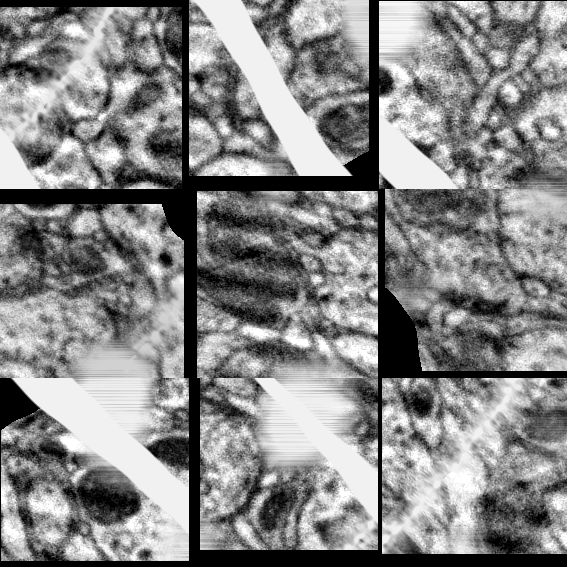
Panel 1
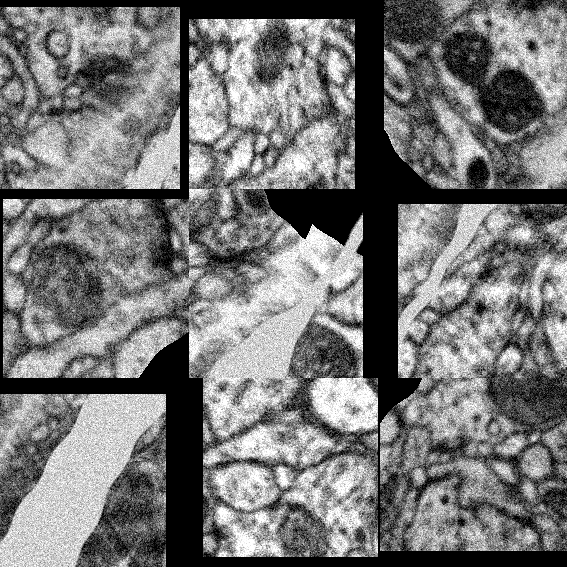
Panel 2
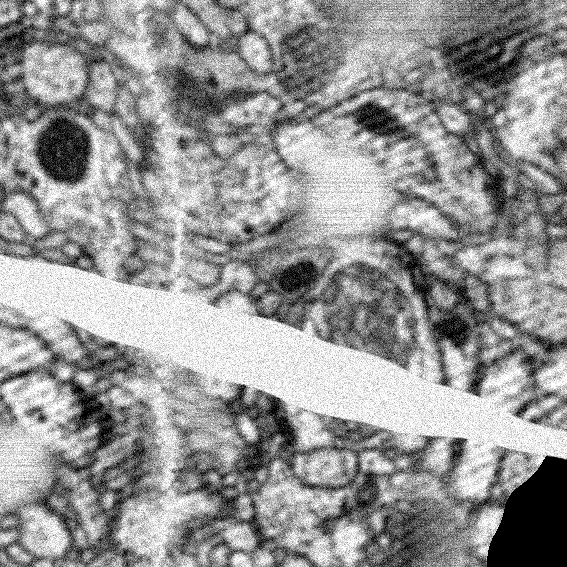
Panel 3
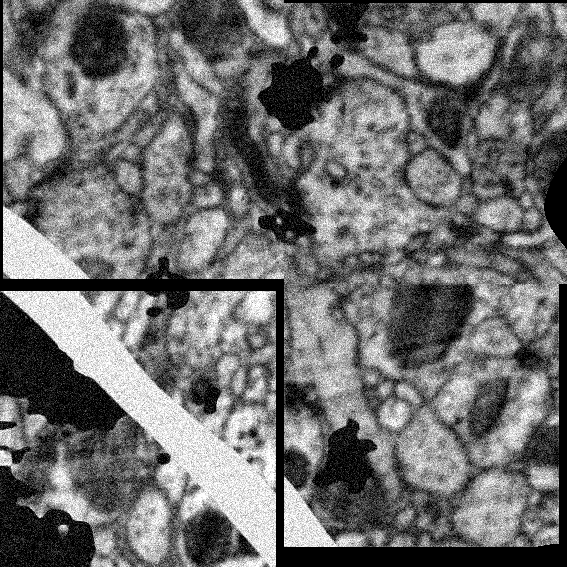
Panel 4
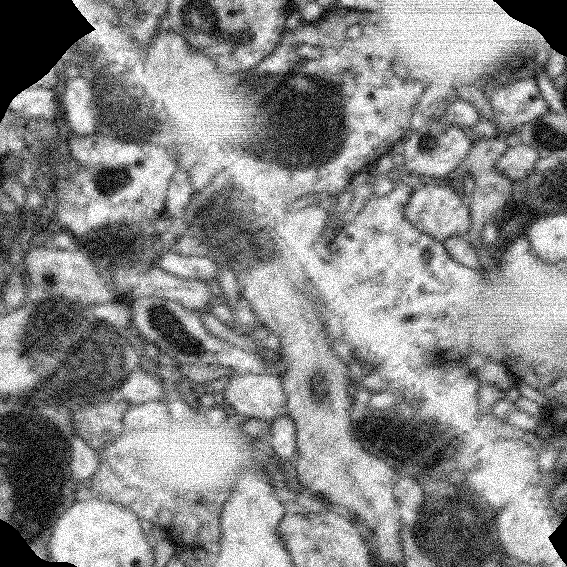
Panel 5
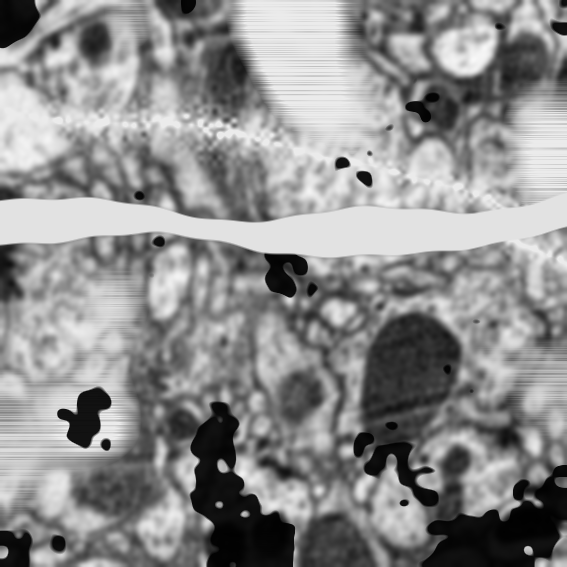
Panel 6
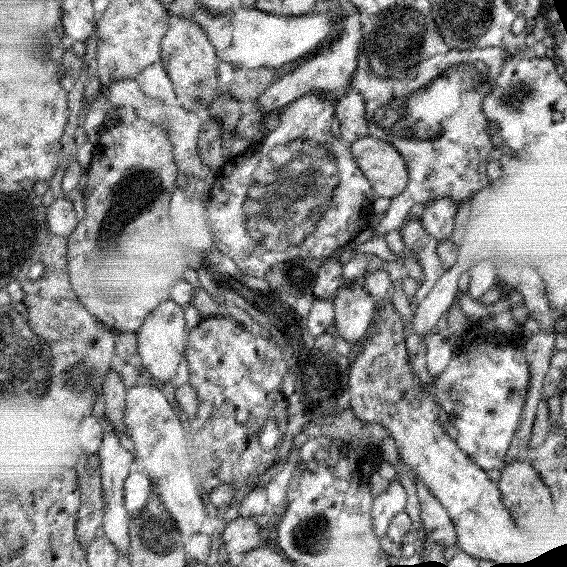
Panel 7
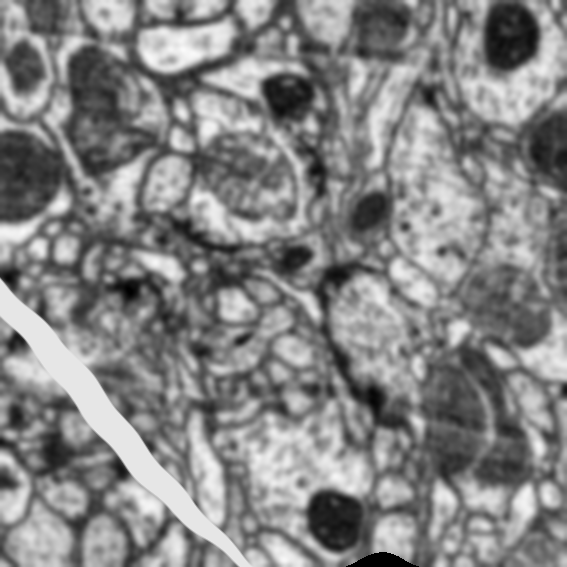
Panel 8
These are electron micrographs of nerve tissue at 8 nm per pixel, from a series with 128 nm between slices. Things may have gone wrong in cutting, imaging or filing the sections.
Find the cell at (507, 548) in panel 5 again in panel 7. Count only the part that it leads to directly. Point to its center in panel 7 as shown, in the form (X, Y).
(129, 29)

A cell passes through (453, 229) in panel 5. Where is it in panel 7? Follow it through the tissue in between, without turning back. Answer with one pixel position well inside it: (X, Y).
(381, 165)

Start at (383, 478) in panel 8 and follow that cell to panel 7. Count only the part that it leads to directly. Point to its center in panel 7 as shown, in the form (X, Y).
(241, 536)

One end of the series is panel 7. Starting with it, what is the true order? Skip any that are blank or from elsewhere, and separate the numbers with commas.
7, 3, 8, 1, 2, 4, 6, 5

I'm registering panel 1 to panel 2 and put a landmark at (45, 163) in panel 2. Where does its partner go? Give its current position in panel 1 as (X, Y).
(219, 444)

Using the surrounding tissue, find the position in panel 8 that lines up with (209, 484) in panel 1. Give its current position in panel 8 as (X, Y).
(363, 292)

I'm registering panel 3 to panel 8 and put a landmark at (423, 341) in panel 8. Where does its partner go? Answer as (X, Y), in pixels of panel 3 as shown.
(240, 150)

